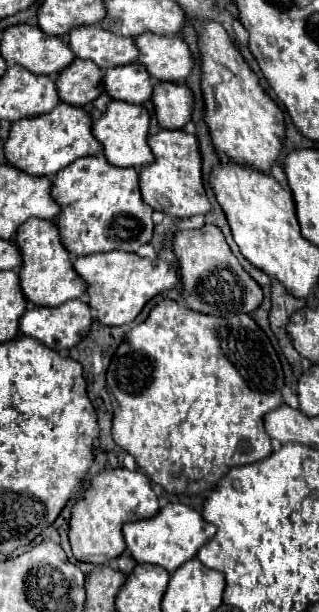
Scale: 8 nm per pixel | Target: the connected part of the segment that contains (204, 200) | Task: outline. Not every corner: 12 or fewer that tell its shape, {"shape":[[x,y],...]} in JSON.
{"shape":[[160,131],[144,203],[176,219],[212,211],[196,135]]}

